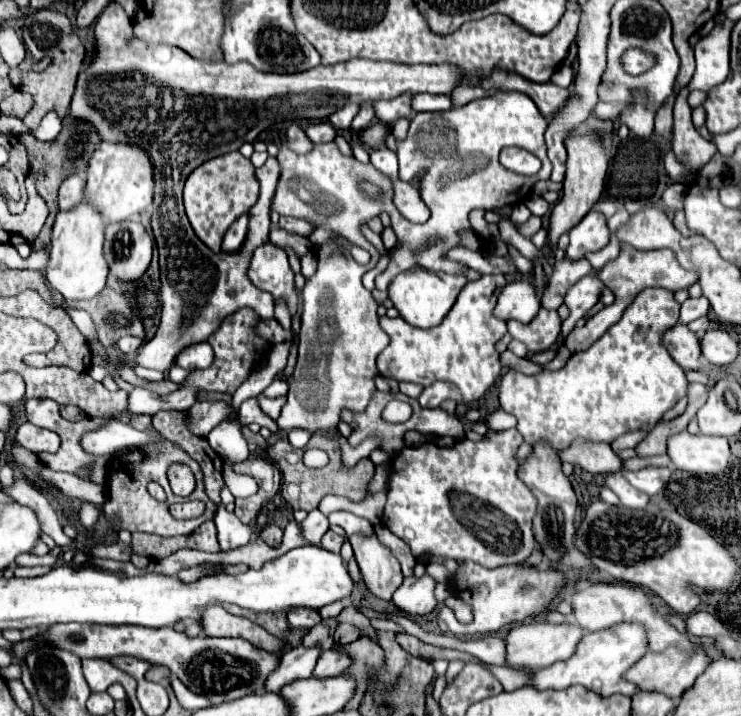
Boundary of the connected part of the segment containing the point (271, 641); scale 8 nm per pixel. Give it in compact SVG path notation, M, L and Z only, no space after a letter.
M208 607L202 615L202 625L208 637L242 637L266 651L276 651L276 647L280 647L276 635L270 635L266 629L244 617L228 613L224 607Z

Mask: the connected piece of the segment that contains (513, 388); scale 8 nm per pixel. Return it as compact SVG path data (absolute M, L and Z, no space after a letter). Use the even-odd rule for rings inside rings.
M644 289L634 301L632 305L628 307L628 311L624 311L622 319L612 325L592 347L584 349L584 351L578 351L578 353L572 353L572 357L568 359L566 367L562 367L560 371L540 371L536 375L522 375L522 373L516 373L516 371L508 371L502 381L500 381L500 407L506 411L506 413L512 413L516 419L518 419L518 431L522 433L524 441L528 445L536 445L536 443L544 443L544 445L550 445L552 449L556 451L564 451L566 447L570 447L576 439L584 439L584 441L592 441L592 443L612 443L616 437L624 435L624 433L632 433L632 431L640 431L640 429L648 429L652 431L656 427L656 423L662 419L662 415L666 411L670 411L684 395L686 395L686 389L688 389L688 379L686 379L686 371L674 363L674 359L670 357L668 349L664 349L662 345L662 337L666 335L666 331L670 331L674 325L680 323L680 303L674 299L674 293L668 291L668 289Z

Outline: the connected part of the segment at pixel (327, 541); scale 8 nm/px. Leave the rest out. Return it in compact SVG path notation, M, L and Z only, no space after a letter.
M328 531L328 533L322 537L322 541L320 541L320 545L322 545L326 551L332 551L332 553L340 553L342 543L344 543L344 539L342 539L340 535L332 533L332 531Z

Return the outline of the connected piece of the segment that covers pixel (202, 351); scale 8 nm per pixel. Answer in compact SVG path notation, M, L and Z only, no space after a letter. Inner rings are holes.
M198 343L196 347L190 347L190 351L184 351L180 359L176 359L176 365L180 365L186 371L196 371L196 369L208 369L214 361L214 351L210 343Z

